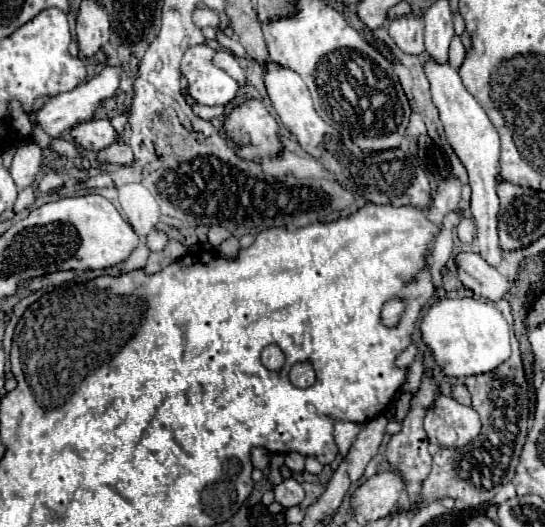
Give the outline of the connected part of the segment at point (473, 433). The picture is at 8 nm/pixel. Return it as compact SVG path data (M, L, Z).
M440 395L426 415L428 439L440 447L464 447L474 441L474 437L478 437L480 429L482 425L478 413L446 395Z

